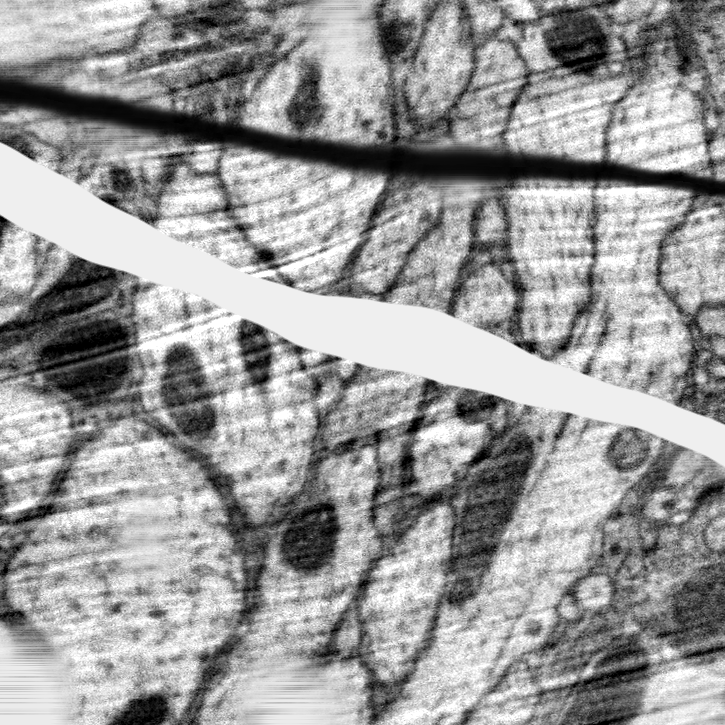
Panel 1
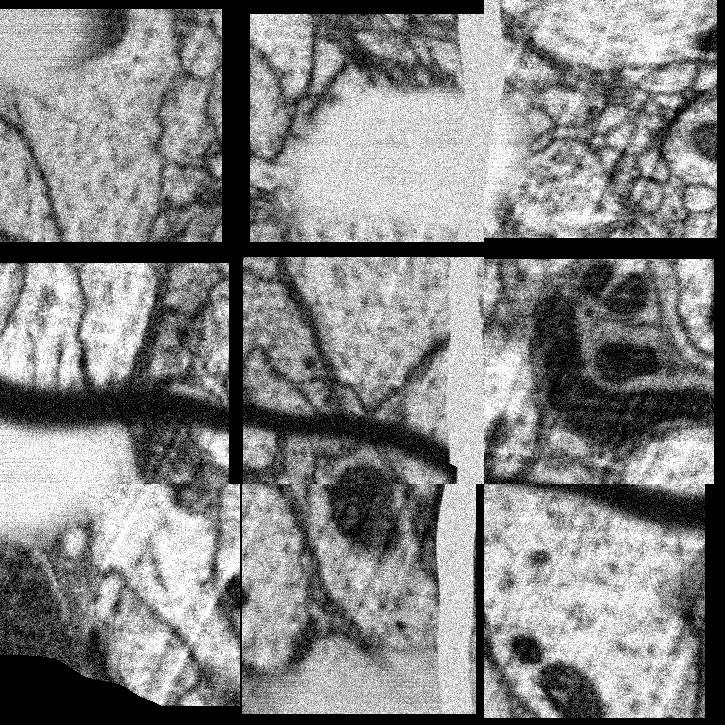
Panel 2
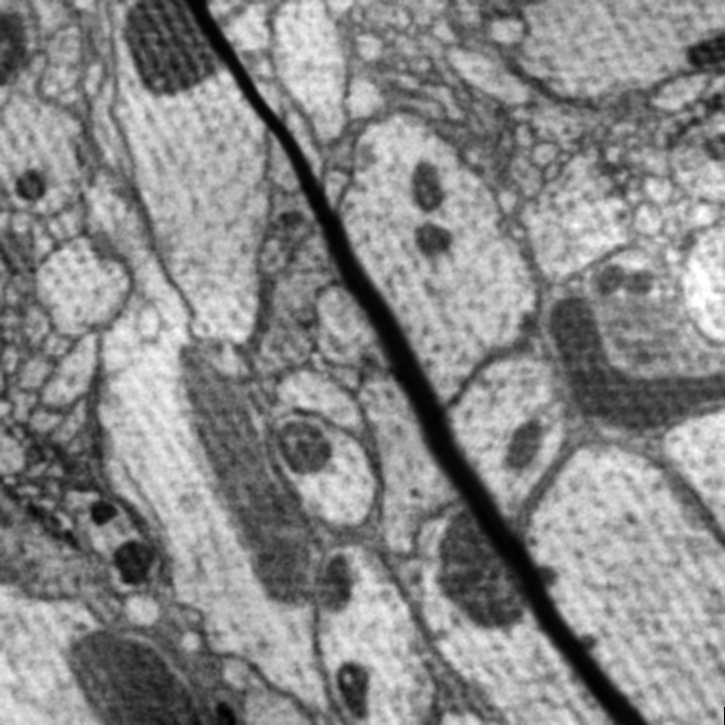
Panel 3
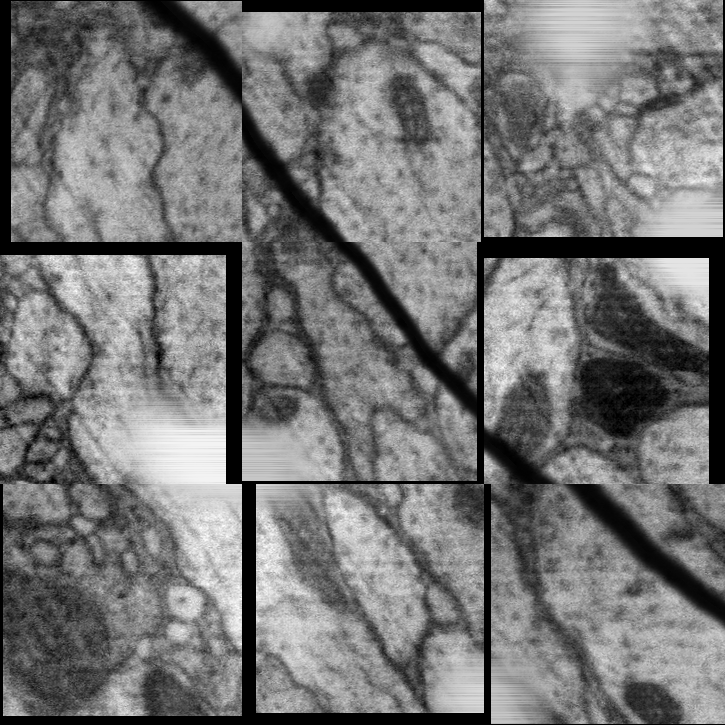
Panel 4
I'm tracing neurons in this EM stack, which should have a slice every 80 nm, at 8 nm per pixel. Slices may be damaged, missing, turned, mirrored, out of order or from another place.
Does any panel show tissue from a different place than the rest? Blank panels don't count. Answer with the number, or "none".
none

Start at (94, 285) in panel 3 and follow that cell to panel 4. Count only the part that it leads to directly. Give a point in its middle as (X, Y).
(47, 356)

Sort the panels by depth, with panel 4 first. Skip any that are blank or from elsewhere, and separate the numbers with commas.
4, 1, 2, 3

